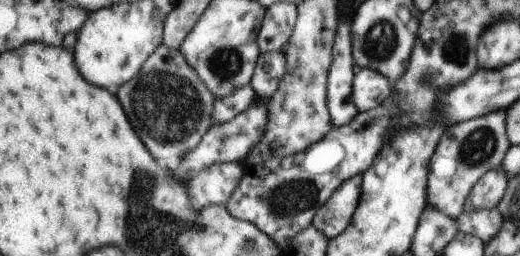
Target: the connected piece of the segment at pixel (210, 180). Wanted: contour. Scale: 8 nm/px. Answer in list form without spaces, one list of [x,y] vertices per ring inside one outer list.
[[[241,162],[216,163],[190,179],[190,205],[200,211],[206,205],[227,205],[232,192],[244,175],[246,165]]]

